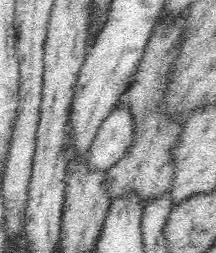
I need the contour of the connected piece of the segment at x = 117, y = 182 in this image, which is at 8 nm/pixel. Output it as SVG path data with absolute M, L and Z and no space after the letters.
M180 16L169 26L155 26L153 34L149 37L146 53L142 56L132 83L122 97L122 100L127 102L128 110L134 120L132 143L128 146L124 157L104 175L104 184L106 184L104 194L108 194L110 201L128 194L136 194L142 212L149 201L159 198L170 190L173 182L172 149L178 141L182 127L178 122L168 120L164 114L160 114L158 105L162 103L162 95L168 85L168 71L172 67L172 61L180 52L179 48L183 43L183 39L180 38L182 29L184 29L184 17Z

